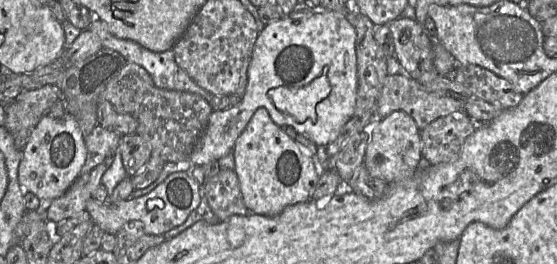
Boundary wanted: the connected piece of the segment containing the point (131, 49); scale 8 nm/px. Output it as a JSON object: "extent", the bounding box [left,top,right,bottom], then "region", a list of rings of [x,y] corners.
{"extent":[88,20,214,105],"region":[[[101,20],[92,21],[88,29],[99,37],[104,48],[115,50],[128,63],[143,67],[150,74],[156,88],[194,93],[203,97],[211,105],[214,95],[198,86],[178,66],[172,50],[152,52],[136,42],[117,38]]]}

